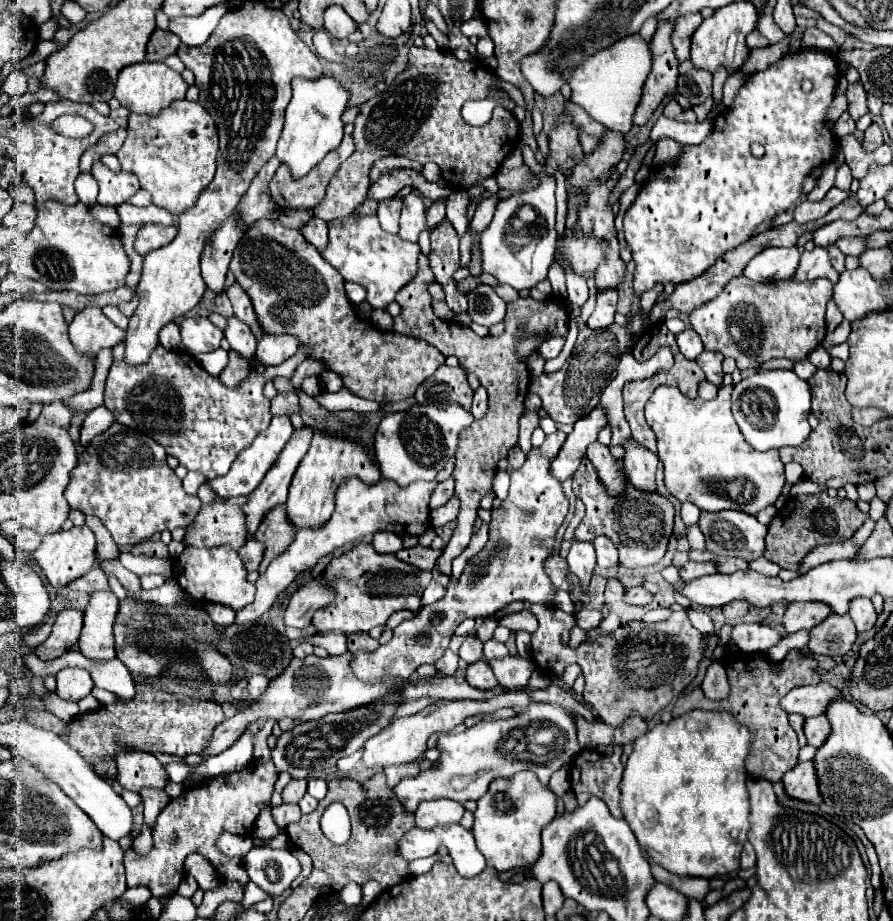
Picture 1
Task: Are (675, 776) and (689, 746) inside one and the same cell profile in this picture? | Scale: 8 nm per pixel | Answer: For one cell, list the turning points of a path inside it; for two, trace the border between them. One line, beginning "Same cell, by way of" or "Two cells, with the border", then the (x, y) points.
Same cell, by way of (684, 761)

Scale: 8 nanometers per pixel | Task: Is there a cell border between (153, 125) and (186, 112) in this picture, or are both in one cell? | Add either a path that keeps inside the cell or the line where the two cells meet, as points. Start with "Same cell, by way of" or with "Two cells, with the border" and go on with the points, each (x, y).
Same cell, by way of (173, 123)

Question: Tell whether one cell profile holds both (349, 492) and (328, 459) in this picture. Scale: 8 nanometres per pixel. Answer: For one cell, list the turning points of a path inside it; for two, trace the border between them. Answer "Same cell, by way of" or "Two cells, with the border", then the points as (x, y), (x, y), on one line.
Two cells, with the border (325, 524), (326, 521), (331, 519), (334, 512), (337, 490), (346, 479), (357, 477), (366, 485), (373, 485), (382, 477)

